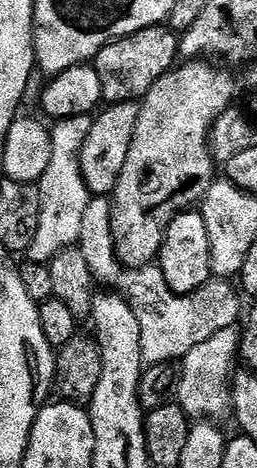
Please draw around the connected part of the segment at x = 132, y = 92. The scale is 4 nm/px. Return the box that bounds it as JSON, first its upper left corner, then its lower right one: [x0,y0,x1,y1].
[93,24,180,105]

